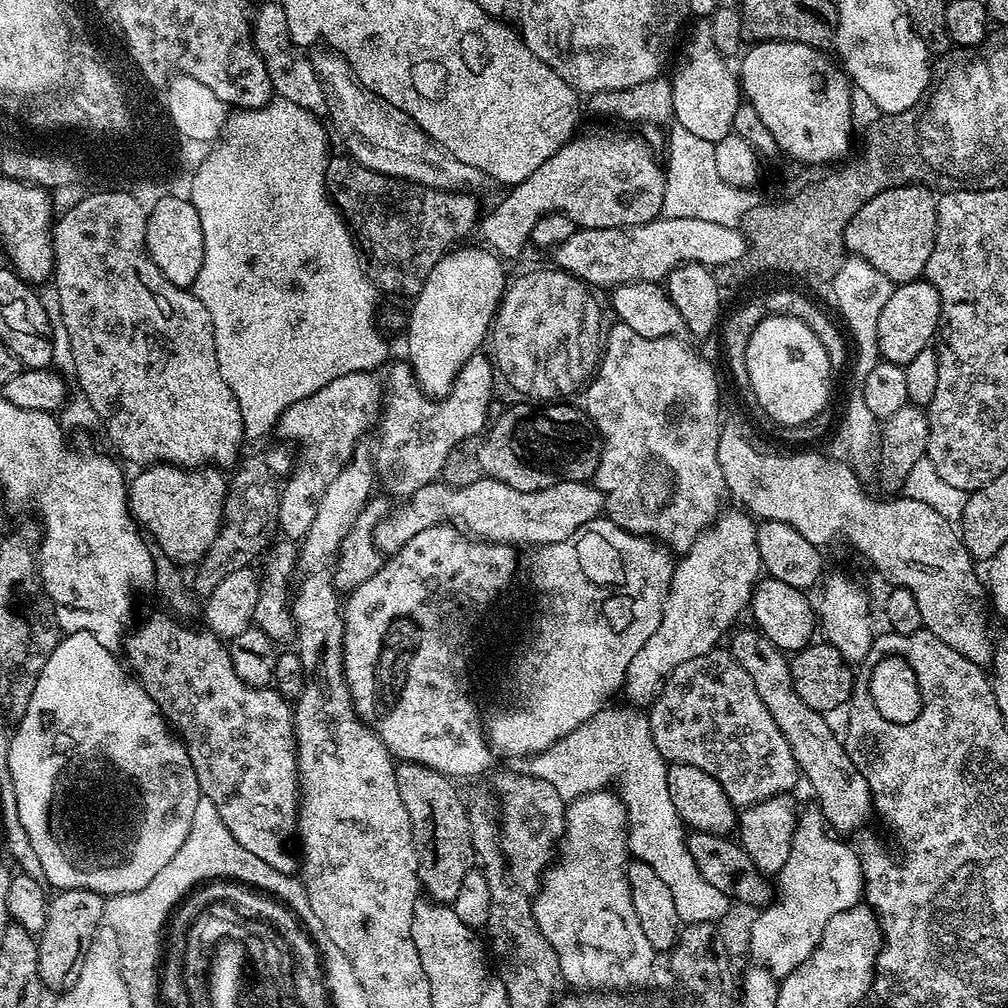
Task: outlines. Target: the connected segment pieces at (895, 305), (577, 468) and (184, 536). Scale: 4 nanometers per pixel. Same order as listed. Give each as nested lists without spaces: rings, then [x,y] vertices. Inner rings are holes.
[[[921,278],[896,286],[878,317],[879,355],[889,364],[906,365],[937,339],[940,326],[940,295],[934,286]]]
[[[568,402],[516,403],[520,404],[513,408],[505,407],[504,413],[491,421],[490,427],[479,441],[478,462],[482,462],[482,470],[487,479],[514,486],[514,490],[537,492],[563,480],[588,482],[595,477],[600,462],[600,433],[592,425],[592,419],[583,407],[571,408],[573,405]]]
[[[153,464],[137,472],[128,485],[128,506],[137,525],[174,564],[195,565],[210,550],[220,529],[229,477],[215,466],[175,468],[173,464]]]

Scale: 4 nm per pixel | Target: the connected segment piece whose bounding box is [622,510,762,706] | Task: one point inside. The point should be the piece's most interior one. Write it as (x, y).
(712, 583)

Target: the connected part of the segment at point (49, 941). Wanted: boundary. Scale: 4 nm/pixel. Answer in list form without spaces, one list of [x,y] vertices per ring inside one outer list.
[[[65,888],[55,895],[47,901],[48,917],[44,928],[38,933],[38,970],[40,980],[49,993],[63,994],[72,989],[82,974],[82,962],[96,941],[96,931],[102,922],[106,900],[94,890],[81,888]]]

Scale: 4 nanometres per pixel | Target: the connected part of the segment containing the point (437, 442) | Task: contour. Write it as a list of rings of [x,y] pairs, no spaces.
[[[478,351],[464,363],[462,370],[458,370],[452,389],[445,396],[433,398],[420,389],[411,364],[405,362],[401,366],[398,378],[400,484],[396,484],[396,489],[391,492],[393,497],[410,497],[414,490],[433,483],[443,473],[450,450],[454,450],[454,446],[464,440],[479,437],[485,431],[494,403],[492,387],[496,380],[498,384],[498,373],[493,361],[483,351]]]

